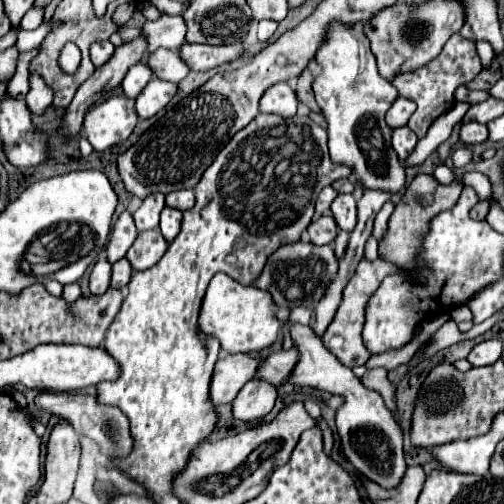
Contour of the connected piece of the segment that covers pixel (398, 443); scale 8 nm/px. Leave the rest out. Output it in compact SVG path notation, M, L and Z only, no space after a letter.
M275 309L275 317L281 325L289 325L289 333L295 345L301 345L301 361L297 363L297 369L289 375L289 381L293 385L307 385L321 391L327 391L331 395L341 395L345 403L337 409L335 425L341 437L343 451L347 459L353 463L357 471L361 471L365 477L369 477L373 483L385 489L395 489L407 469L405 463L405 451L403 451L403 433L399 423L393 419L391 411L385 407L381 395L377 391L367 389L361 379L353 375L351 369L345 369L333 353L329 353L319 337L313 337L313 331L309 325L289 323L289 309Z

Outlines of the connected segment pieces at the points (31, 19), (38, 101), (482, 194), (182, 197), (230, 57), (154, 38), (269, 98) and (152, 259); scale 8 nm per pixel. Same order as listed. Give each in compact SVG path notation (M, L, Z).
M45 7L29 9L21 19L21 29L37 29L43 23L43 13L45 13Z
M29 73L29 93L25 95L25 101L31 113L41 115L45 107L51 105L51 97L53 97L53 89L41 79L41 75Z
M479 171L465 173L461 181L463 181L463 185L471 185L471 187L479 193L479 199L487 199L487 197L491 195L491 183L489 183L489 177L485 177L485 175L479 173Z
M181 189L179 193L169 193L167 195L167 207L173 207L173 209L179 209L179 211L187 211L195 205L195 193L191 189Z
M185 43L179 53L185 59L185 63L193 71L209 71L223 63L237 61L243 57L245 45L243 43L231 43L231 45L191 45Z
M161 15L155 21L145 21L141 35L147 41L147 55L157 51L159 47L179 49L185 43L185 21L181 15Z
M277 83L267 89L267 93L261 97L261 111L263 113L275 113L281 117L293 117L297 113L297 95L287 83Z
M153 229L153 231L143 231L137 235L125 259L131 263L133 271L145 271L153 267L163 257L165 251L167 251L165 237L161 235L159 229Z

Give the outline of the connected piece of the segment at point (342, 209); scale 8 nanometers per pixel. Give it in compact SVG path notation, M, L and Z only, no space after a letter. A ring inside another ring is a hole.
M337 195L337 199L331 203L331 213L339 229L351 231L357 221L357 201L353 195Z

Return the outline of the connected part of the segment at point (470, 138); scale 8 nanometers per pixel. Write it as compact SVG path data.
M463 123L461 131L459 131L459 139L467 145L477 145L477 143L485 143L487 139L487 127L481 123Z

